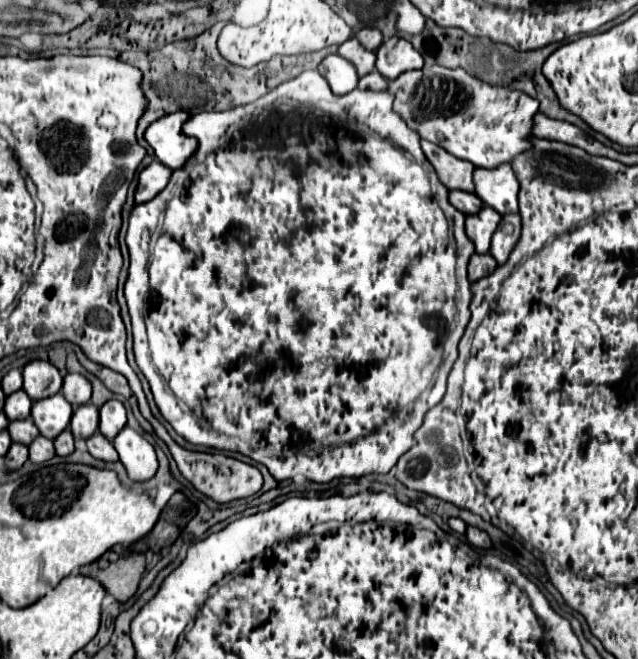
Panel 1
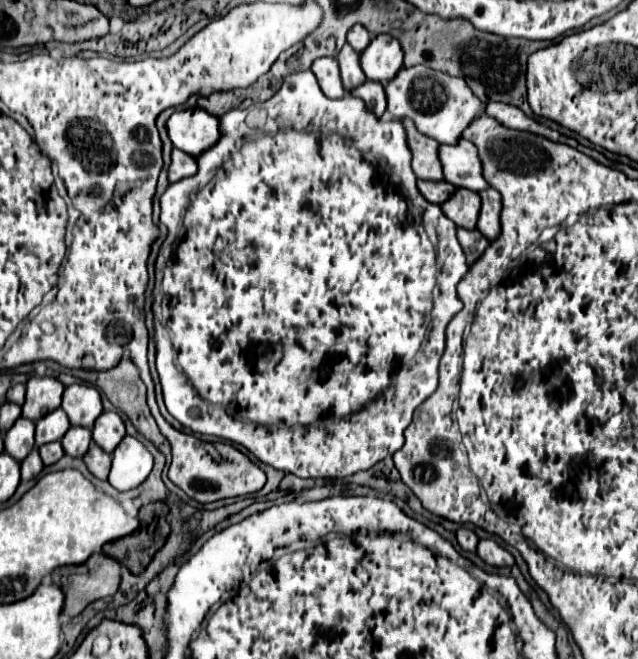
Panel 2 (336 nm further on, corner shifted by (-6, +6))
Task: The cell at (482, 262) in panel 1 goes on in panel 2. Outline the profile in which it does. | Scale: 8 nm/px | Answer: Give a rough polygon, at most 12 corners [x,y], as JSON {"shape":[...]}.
{"shape":[[458,228],[470,266],[490,246],[478,230]]}

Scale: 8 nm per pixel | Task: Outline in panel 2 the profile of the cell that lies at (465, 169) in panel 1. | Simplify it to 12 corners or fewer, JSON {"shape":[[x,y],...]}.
{"shape":[[404,118],[412,170],[420,180],[444,180],[438,142]]}

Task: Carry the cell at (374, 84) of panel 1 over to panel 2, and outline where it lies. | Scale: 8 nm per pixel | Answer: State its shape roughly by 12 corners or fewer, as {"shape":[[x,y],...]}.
{"shape":[[366,80],[352,90],[380,118],[386,110],[384,86]]}

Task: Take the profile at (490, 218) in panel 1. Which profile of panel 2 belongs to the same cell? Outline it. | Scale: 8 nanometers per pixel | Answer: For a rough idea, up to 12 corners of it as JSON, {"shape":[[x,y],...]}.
{"shape":[[458,188],[442,212],[460,228],[474,230],[480,194]]}

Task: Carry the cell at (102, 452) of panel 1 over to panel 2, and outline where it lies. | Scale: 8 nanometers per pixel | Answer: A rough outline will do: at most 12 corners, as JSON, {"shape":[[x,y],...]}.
{"shape":[[92,444],[84,454],[88,470],[106,480],[112,454]]}

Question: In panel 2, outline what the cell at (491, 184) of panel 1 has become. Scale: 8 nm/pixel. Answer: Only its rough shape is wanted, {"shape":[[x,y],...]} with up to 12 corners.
{"shape":[[470,140],[440,146],[444,180],[488,190],[478,148]]}

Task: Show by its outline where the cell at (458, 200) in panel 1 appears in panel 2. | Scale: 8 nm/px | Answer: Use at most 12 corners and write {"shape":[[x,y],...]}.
{"shape":[[418,180],[432,204],[444,204],[456,192],[450,182]]}

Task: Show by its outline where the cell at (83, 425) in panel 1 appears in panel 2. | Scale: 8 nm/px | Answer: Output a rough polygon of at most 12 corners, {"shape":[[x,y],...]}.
{"shape":[[72,426],[62,438],[64,452],[84,456],[92,430]]}

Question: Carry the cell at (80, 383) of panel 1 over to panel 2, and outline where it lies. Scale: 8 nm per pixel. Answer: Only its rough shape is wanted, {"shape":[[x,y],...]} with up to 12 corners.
{"shape":[[90,384],[64,390],[62,408],[72,426],[94,426],[100,392]]}

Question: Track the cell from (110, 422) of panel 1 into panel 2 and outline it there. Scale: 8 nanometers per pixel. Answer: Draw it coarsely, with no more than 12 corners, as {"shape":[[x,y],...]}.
{"shape":[[102,412],[94,424],[94,442],[112,452],[124,436],[122,418]]}

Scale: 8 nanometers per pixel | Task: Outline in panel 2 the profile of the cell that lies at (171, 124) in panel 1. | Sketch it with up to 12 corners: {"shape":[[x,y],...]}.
{"shape":[[200,108],[174,112],[174,148],[198,158],[220,138],[218,118]]}

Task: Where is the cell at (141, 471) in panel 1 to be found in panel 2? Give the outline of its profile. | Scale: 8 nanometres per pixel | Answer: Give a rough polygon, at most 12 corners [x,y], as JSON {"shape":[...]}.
{"shape":[[134,436],[112,454],[108,482],[120,490],[140,486],[154,456]]}

